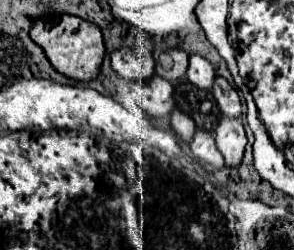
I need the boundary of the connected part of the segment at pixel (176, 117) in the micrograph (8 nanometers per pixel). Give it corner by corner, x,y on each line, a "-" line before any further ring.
180,109
172,111
170,115
170,123
174,127
174,131
184,139
184,141
190,141
194,131
196,131
196,125
192,123
192,117
190,115
184,115

